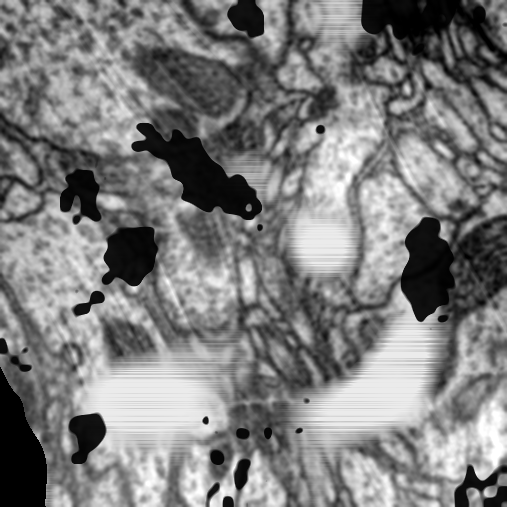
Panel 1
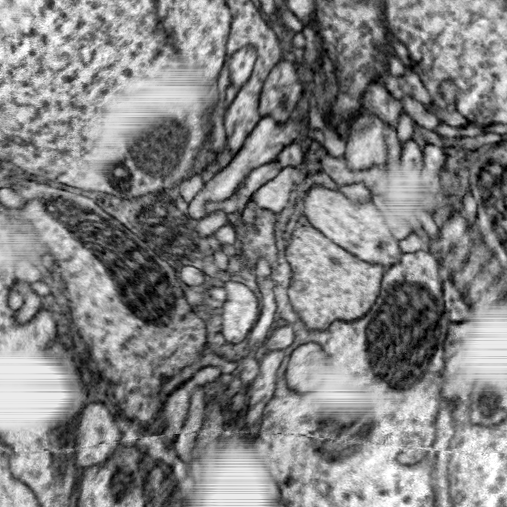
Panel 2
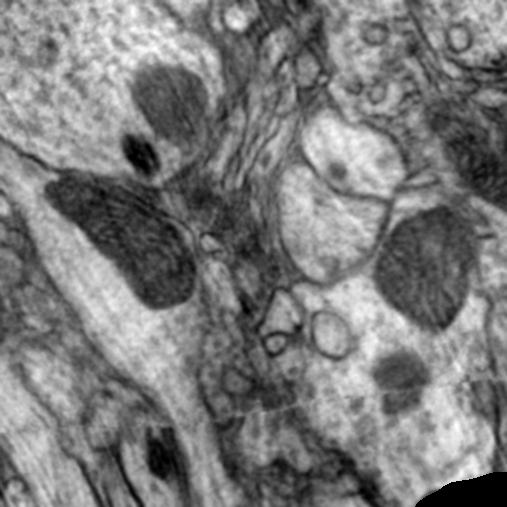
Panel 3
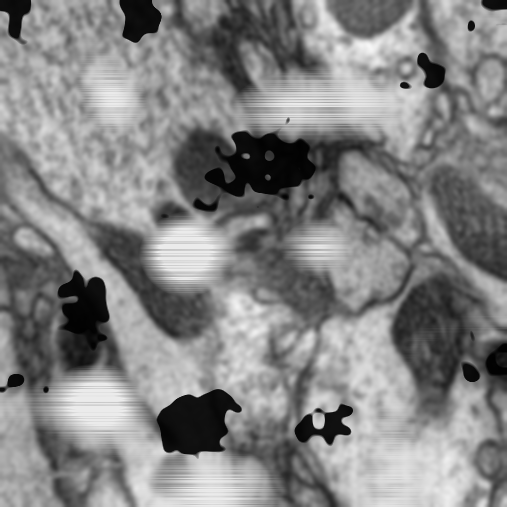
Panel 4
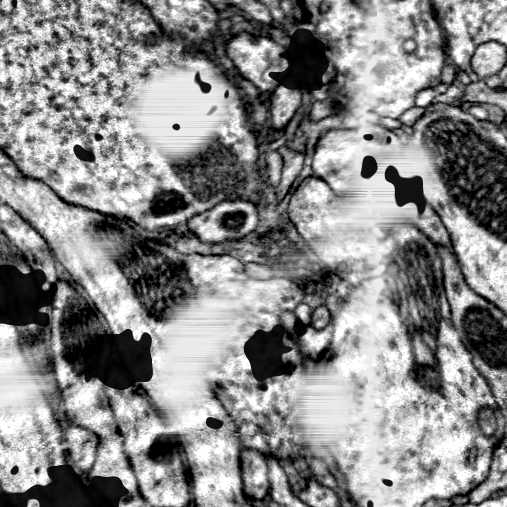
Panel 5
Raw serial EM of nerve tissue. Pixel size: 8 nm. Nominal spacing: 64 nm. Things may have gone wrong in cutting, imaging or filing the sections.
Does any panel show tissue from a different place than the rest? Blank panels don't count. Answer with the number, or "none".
none

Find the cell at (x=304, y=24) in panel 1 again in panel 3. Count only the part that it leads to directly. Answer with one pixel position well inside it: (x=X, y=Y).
(x=239, y=17)

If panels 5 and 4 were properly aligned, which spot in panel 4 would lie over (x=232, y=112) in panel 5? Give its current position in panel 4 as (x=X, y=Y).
(x=241, y=117)

